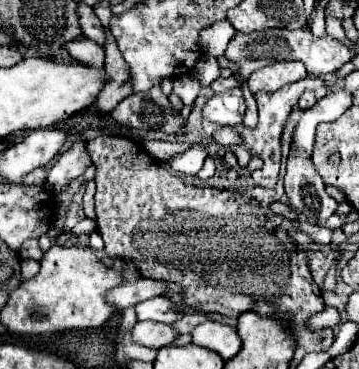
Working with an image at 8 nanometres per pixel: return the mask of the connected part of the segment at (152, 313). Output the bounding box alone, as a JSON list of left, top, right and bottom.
[136,297,182,323]

